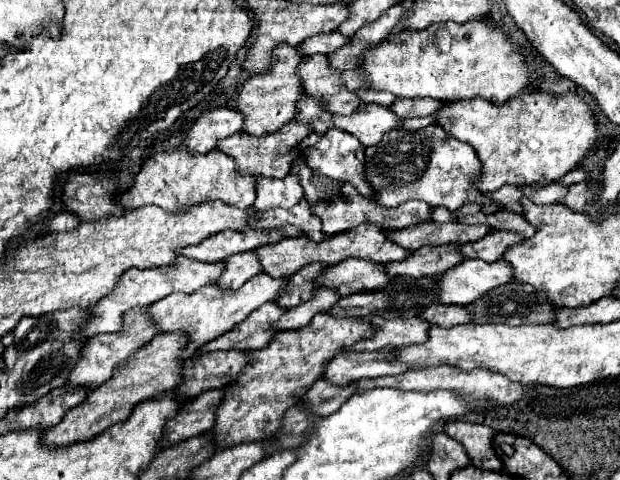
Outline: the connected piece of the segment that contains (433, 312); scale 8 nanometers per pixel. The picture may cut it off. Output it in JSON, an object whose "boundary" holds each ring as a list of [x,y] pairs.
{"boundary":[[[431,305],[419,313],[419,319],[439,327],[455,327],[461,323],[469,323],[471,313],[467,313],[467,309],[459,305]]]}

